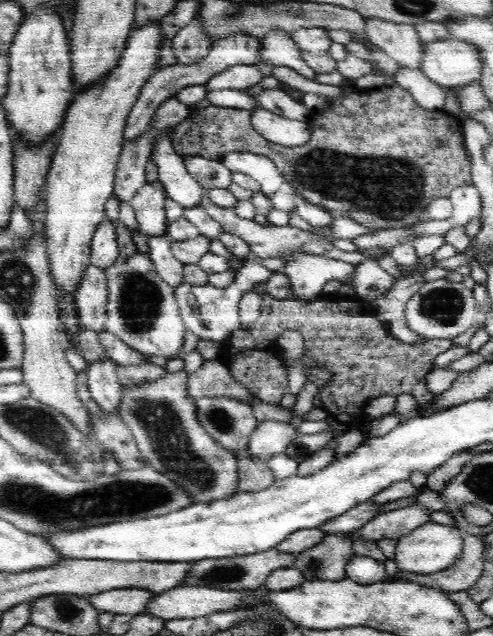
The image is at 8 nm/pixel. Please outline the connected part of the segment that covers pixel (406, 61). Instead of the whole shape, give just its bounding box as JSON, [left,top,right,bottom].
[364,18,426,70]

